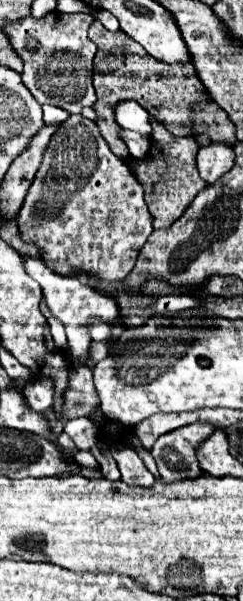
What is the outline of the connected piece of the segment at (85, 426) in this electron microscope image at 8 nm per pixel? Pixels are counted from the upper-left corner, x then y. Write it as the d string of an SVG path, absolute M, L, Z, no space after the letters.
M87 417L71 419L71 423L67 423L63 431L75 441L79 449L91 449L99 441L99 429Z

